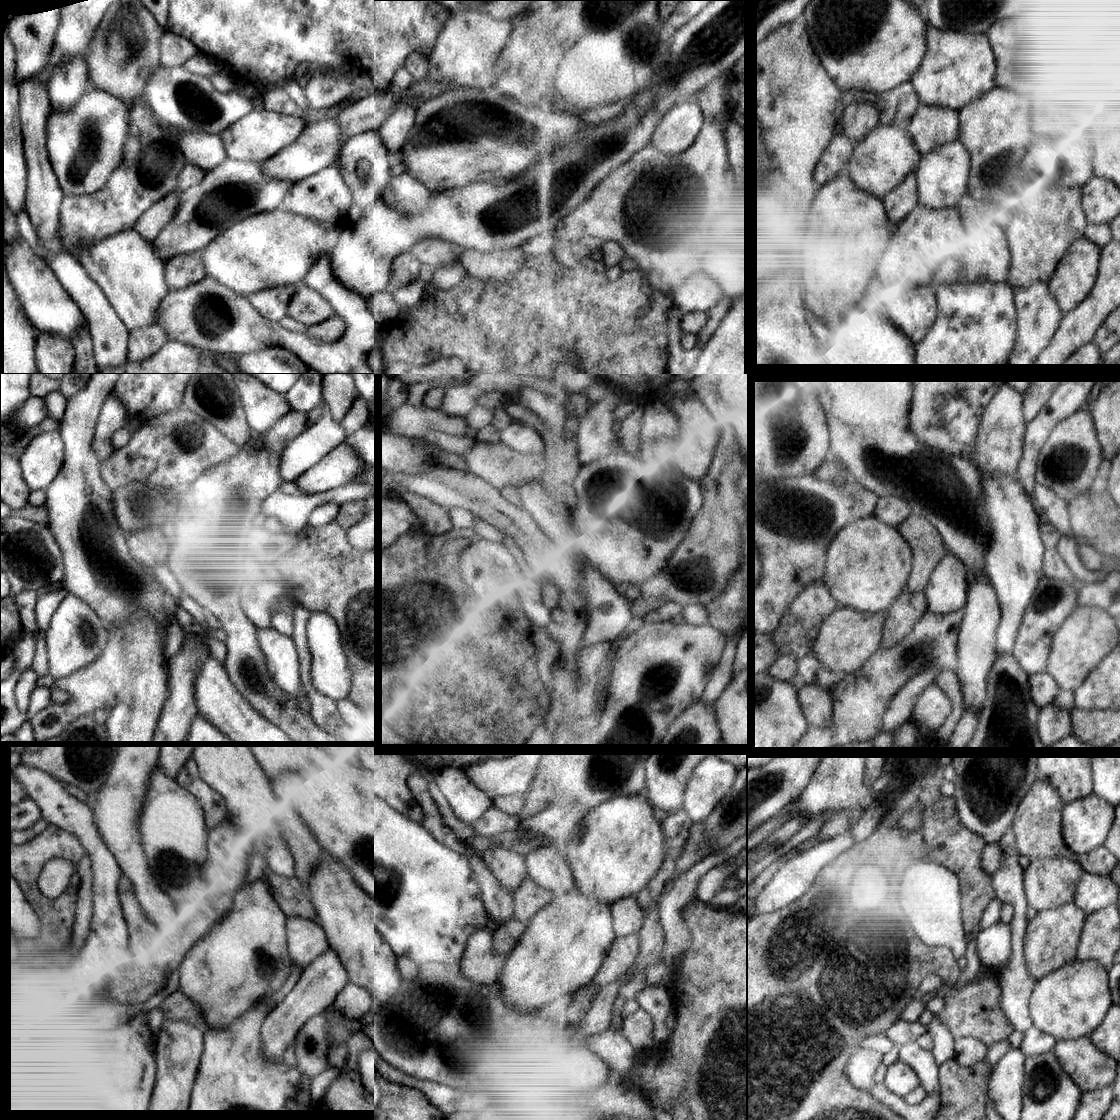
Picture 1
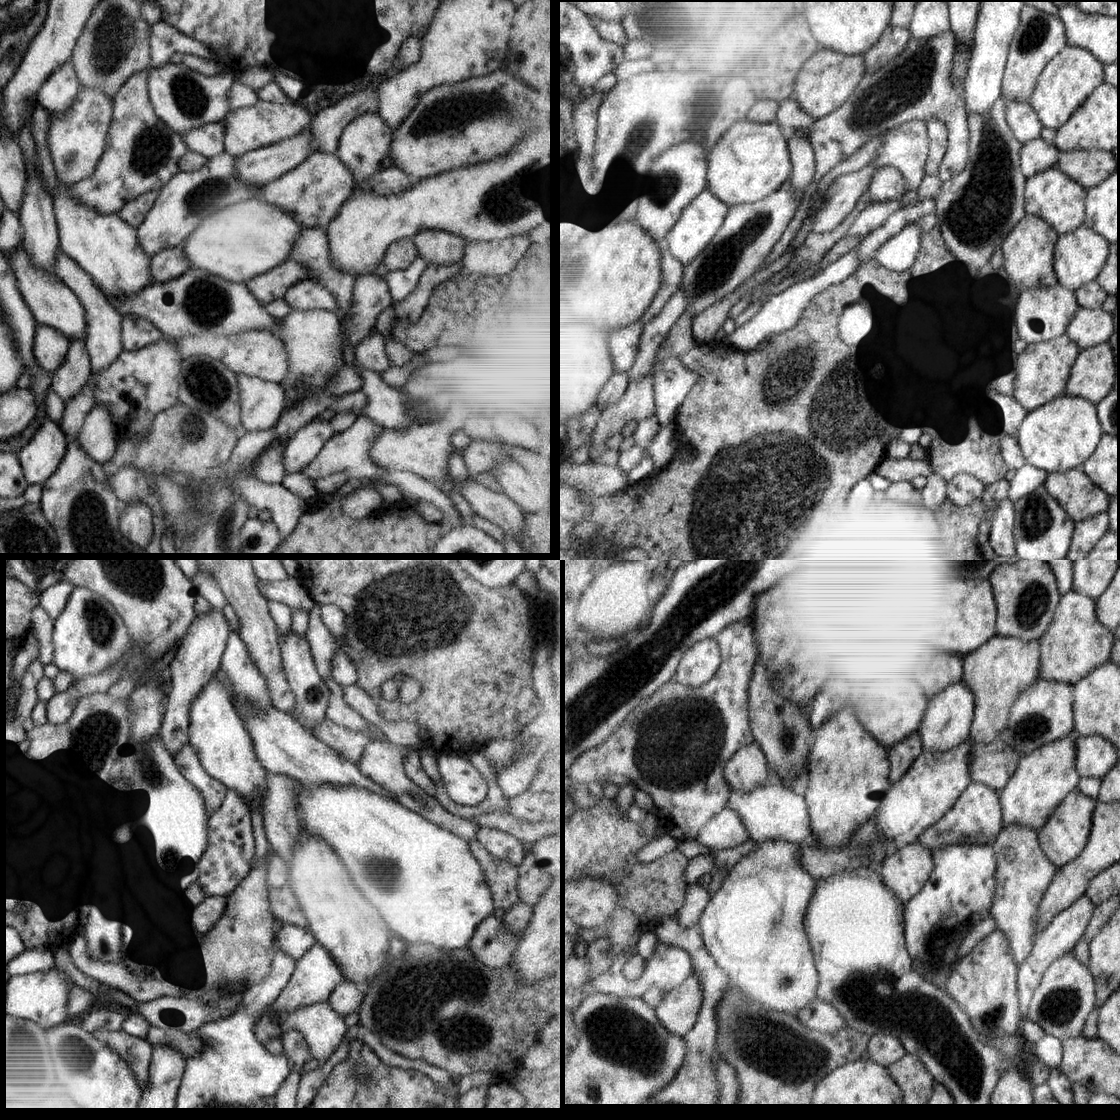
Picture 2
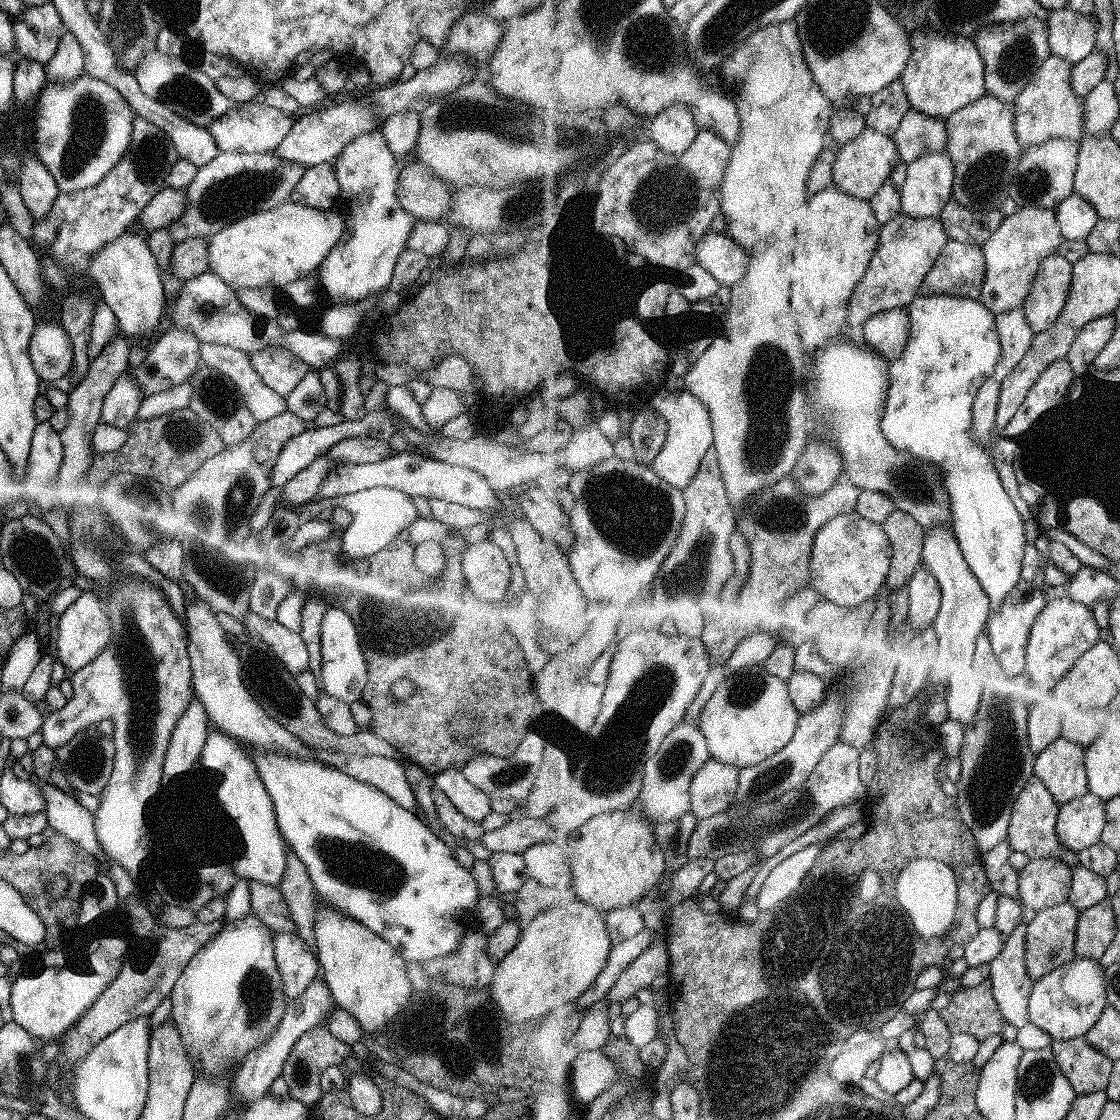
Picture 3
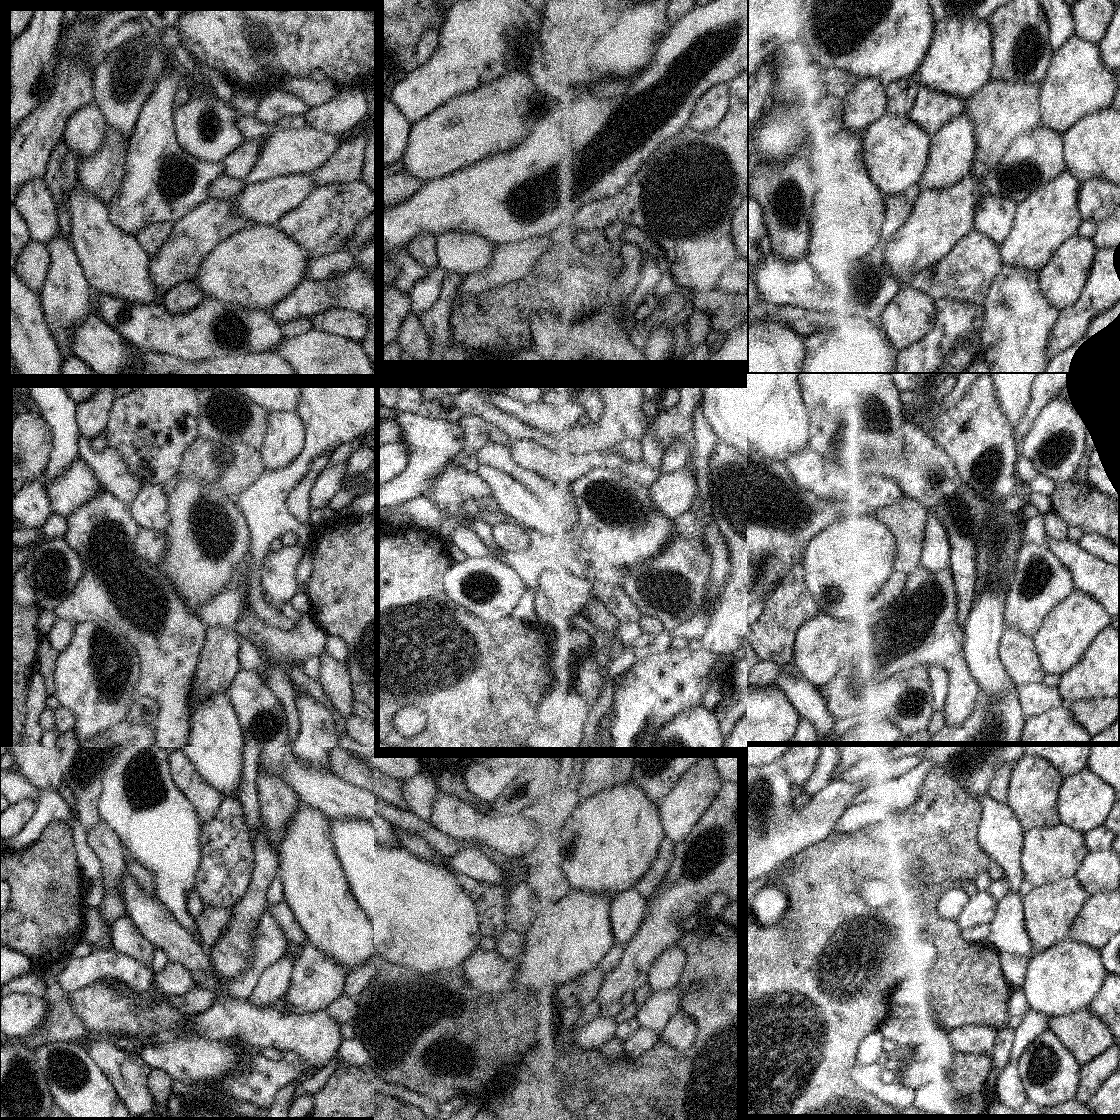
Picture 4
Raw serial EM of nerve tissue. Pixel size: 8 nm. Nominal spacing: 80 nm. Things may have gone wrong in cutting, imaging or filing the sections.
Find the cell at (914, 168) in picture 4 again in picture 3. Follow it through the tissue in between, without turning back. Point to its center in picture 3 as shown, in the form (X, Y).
(862, 168)

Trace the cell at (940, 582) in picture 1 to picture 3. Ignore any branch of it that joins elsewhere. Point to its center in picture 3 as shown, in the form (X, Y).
(926, 602)

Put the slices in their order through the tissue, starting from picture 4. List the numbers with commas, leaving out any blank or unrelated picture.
4, 2, 1, 3

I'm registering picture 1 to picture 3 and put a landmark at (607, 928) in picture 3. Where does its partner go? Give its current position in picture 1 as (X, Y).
(606, 929)

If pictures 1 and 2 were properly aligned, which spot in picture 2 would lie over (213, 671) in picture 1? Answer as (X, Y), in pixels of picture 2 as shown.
(225, 659)

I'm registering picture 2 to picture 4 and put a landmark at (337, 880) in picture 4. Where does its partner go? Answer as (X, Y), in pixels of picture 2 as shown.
(341, 865)

